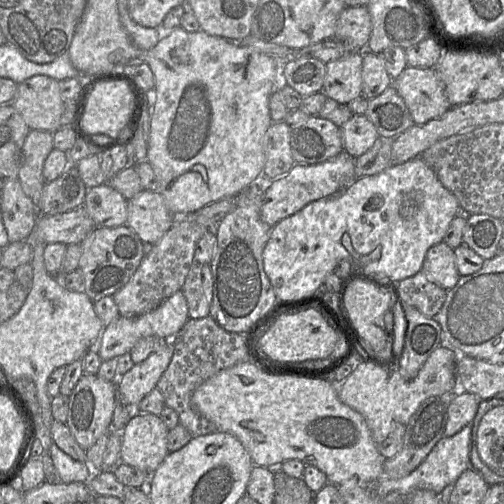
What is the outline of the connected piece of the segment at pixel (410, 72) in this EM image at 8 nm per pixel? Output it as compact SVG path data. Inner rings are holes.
M407 66L392 85L402 97L416 125L442 116L452 106L434 68Z

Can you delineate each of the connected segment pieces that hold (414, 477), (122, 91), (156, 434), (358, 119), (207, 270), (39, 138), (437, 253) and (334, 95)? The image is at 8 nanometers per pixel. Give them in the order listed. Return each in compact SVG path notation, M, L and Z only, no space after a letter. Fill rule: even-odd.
M471 421L468 425L466 425L452 437L441 438L432 448L427 457L421 462L421 464L410 474L397 479L383 476L373 485L366 485L366 489L374 490L376 495L379 497L385 497L391 491L412 493L423 489L431 490L434 493L439 494L445 486L454 484L458 477L466 469L471 467L470 447L472 427L473 421Z
M99 80L85 95L78 119L81 134L116 134L132 109L133 98L123 81Z
M133 412L124 428L120 461L151 475L169 454L168 432L160 415Z
M353 114L339 128L341 129L343 150L354 158L369 150L379 137L375 126L364 114Z
M193 263L181 290L187 300L190 318L200 319L210 315L213 275L209 264Z
M30 130L22 147L17 178L37 210L45 184L43 166L53 149L53 133L41 130Z
M443 241L430 247L426 253L422 271L431 281L445 290L453 288L460 278L454 249Z
M349 52L325 63L322 92L326 97L347 104L362 93L362 54Z

